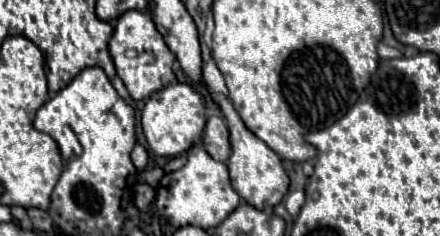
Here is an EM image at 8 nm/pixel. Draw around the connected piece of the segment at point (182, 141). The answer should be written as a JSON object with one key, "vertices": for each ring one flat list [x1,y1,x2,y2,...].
{"vertices":[[181,82,169,84,167,88,157,90,149,96,141,114,141,124,147,144,157,156,165,156,165,158,179,156,201,138,205,128,205,106,199,92,195,92,189,84,181,84]]}

